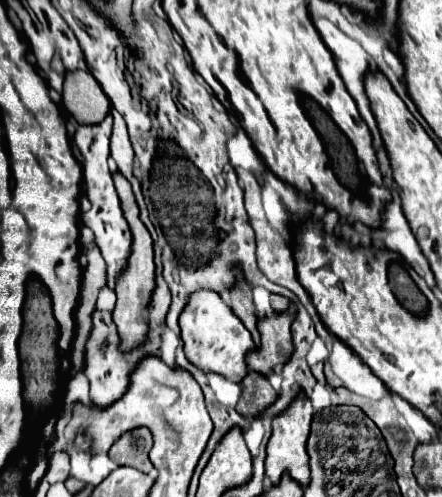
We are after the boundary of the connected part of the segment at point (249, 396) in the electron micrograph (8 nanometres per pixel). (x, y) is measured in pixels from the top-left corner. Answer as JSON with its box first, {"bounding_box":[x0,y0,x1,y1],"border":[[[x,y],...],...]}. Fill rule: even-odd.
{"bounding_box":[235,372,279,416],"border":[[[249,372],[241,382],[241,400],[235,410],[241,416],[259,416],[277,400],[277,396],[279,394],[271,388],[267,378],[257,372]]]}

